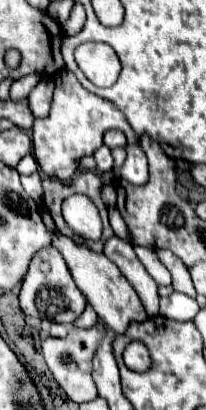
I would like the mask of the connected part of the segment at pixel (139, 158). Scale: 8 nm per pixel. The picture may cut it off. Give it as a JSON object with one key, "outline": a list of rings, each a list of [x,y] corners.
{"outline":[[[126,145],[126,161],[119,169],[114,170],[115,179],[124,179],[132,185],[144,185],[148,181],[148,161],[146,155],[142,155],[142,147],[138,145]]]}

